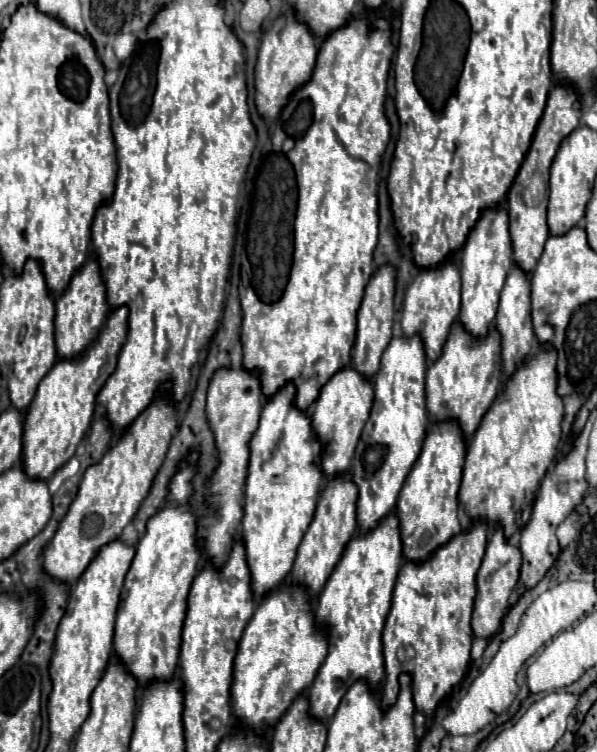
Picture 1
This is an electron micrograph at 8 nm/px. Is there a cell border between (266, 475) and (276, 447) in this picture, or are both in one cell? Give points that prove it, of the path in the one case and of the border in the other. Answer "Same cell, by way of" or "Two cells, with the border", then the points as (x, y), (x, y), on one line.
Same cell, by way of (278, 464)

